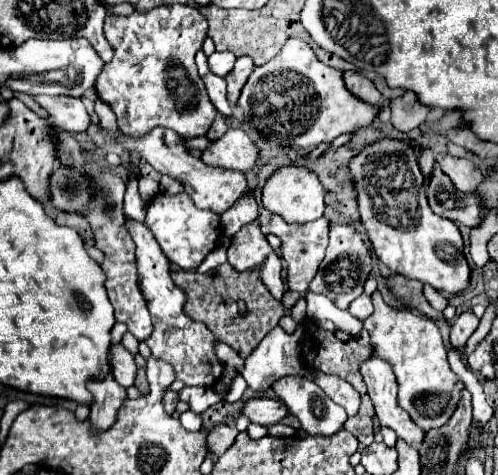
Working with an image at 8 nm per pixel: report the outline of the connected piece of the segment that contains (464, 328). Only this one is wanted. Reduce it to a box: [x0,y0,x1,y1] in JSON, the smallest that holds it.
[450,312,480,350]

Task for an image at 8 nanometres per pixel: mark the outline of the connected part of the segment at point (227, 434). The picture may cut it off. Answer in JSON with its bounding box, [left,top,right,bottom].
[208,426,238,456]

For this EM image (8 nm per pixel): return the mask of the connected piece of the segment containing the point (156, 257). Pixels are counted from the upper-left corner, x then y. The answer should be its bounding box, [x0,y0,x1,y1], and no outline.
[126,220,222,386]

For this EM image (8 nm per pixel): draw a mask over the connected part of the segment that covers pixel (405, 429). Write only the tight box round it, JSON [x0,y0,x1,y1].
[362,352,424,448]

